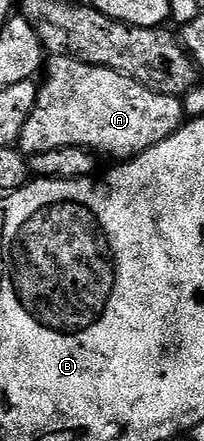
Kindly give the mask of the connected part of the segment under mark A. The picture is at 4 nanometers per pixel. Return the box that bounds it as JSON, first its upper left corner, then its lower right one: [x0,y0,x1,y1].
[17,56,185,162]

